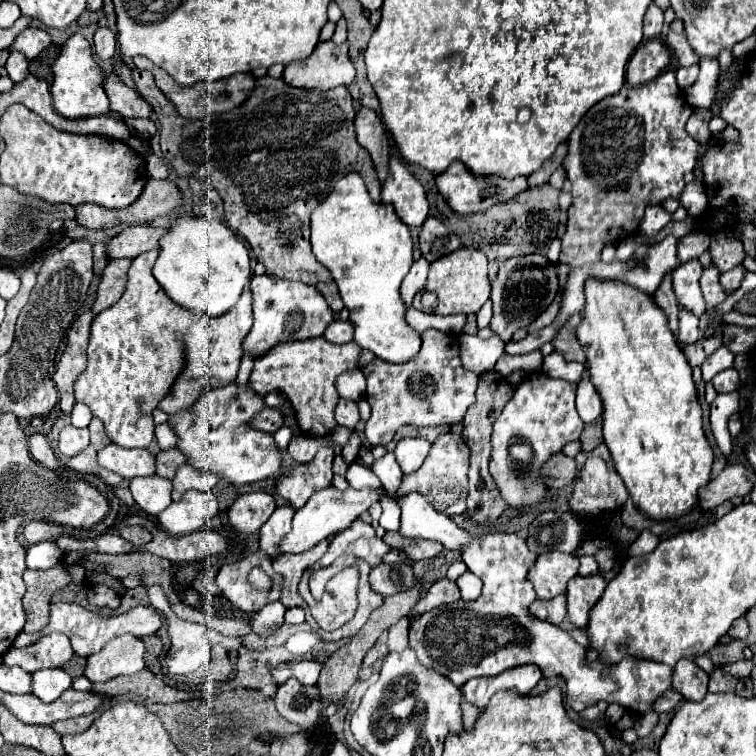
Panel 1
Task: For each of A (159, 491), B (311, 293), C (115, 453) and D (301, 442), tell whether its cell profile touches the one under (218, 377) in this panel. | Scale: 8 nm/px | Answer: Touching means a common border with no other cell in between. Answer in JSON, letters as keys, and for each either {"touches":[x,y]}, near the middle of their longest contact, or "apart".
{"A":"apart","B":{"touches":[252,322]},"C":"apart","D":"apart"}

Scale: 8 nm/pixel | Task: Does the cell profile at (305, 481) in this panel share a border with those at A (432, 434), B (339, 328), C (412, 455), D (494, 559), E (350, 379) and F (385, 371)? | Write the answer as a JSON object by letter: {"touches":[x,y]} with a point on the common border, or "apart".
{"A":"apart","B":"apart","C":"apart","D":"apart","E":"apart","F":"apart"}

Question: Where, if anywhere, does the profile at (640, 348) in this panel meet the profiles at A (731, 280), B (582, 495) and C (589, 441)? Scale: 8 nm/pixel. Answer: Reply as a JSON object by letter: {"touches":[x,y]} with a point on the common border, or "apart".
{"A":"apart","B":{"touches":[621,479]},"C":{"touches":[601,429]}}

